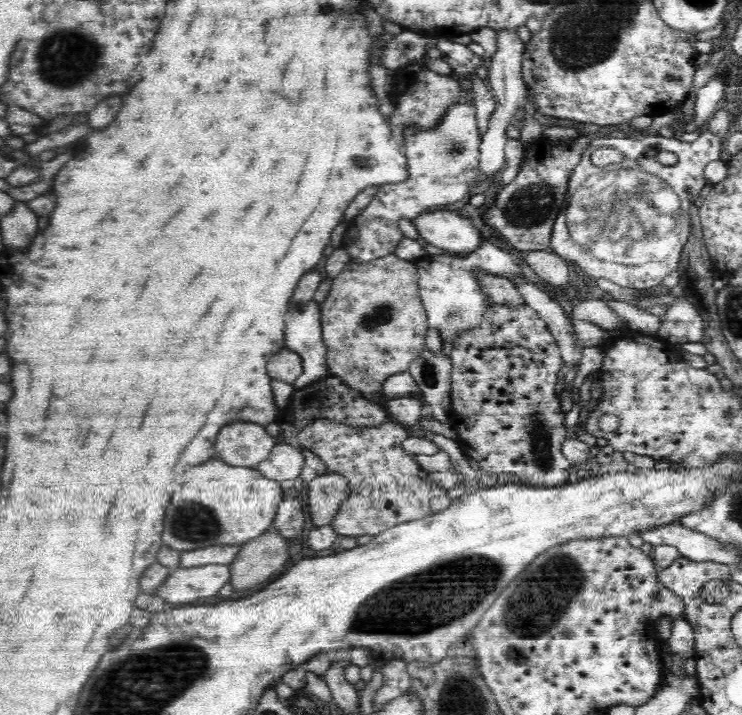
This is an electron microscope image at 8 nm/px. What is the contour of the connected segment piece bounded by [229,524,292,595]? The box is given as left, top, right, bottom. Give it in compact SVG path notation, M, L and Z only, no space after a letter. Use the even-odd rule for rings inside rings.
M274 524L256 538L242 544L242 550L230 566L233 594L239 595L264 584L284 568L291 557L290 544Z

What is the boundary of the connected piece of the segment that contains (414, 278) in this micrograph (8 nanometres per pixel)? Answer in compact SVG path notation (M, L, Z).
M394 253L383 256L382 258L375 258L370 262L350 262L333 279L327 281L321 292L324 296L322 311L323 314L325 314L322 318L322 331L327 348L326 366L329 376L337 376L339 380L349 386L351 390L357 390L365 400L376 400L376 398L382 396L382 386L388 376L409 371L410 364L424 352L425 339L429 330L427 313L422 305L419 290L419 276L416 261L402 260L402 258L398 258Z

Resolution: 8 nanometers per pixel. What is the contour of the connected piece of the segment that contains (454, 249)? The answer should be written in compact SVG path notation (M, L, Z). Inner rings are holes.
M446 208L422 211L412 221L415 223L420 237L424 238L426 242L444 249L447 254L459 256L468 254L476 249L482 241L482 234L470 219Z

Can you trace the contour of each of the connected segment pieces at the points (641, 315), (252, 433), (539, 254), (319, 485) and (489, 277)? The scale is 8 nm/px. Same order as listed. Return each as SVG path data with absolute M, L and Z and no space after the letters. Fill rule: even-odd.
M602 294L598 298L604 300L604 303L608 304L614 313L622 317L628 323L628 329L632 331L639 331L645 335L656 334L662 324L662 317L646 313L633 304L613 300L606 294Z
M234 422L234 426L226 426L226 430L218 434L216 452L224 462L236 464L238 458L242 458L240 454L236 454L236 450L246 448L248 454L244 456L244 460L256 464L266 460L274 446L274 436L268 434L261 425L254 425L252 422Z
M552 250L530 251L523 253L522 257L545 282L566 289L568 278L570 278L569 261L558 256Z
M328 471L308 483L308 514L312 524L316 527L330 524L339 506L350 496L348 479Z
M480 273L477 280L481 284L482 291L488 295L492 303L511 307L526 306L522 295L513 285L512 280L490 273Z

